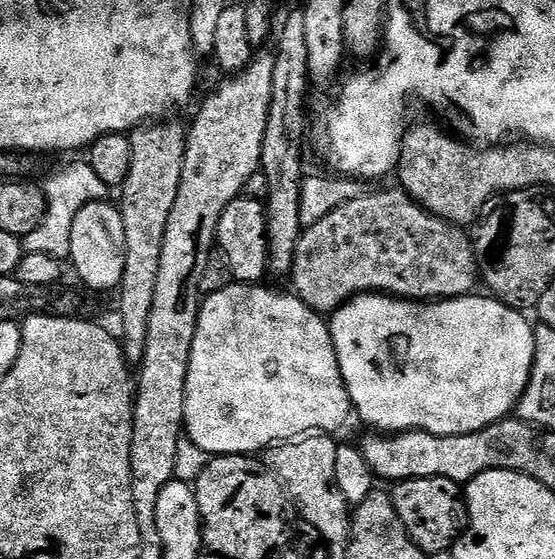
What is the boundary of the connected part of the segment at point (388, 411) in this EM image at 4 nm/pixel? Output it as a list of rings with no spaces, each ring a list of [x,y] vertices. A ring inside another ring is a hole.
[[[358,294],[350,298],[328,319],[331,340],[335,344],[335,356],[339,360],[339,372],[343,372],[345,387],[349,399],[353,401],[353,410],[369,426],[374,426],[377,432],[408,432],[423,430],[426,434],[470,434],[476,430],[487,428],[491,424],[500,422],[514,413],[515,407],[521,400],[525,385],[529,383],[529,373],[533,367],[535,356],[534,327],[524,313],[505,306],[492,296],[477,298],[466,296],[463,298],[442,298],[440,300],[410,300],[395,298],[387,294]]]

